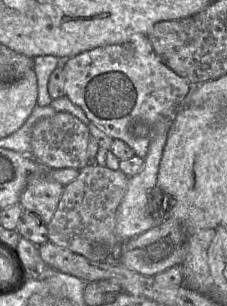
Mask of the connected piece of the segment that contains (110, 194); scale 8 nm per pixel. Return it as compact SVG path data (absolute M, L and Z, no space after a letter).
M89 163L77 178L64 186L57 209L47 227L49 241L94 262L112 260L119 238L115 233L116 211L126 193L129 177L120 170Z

